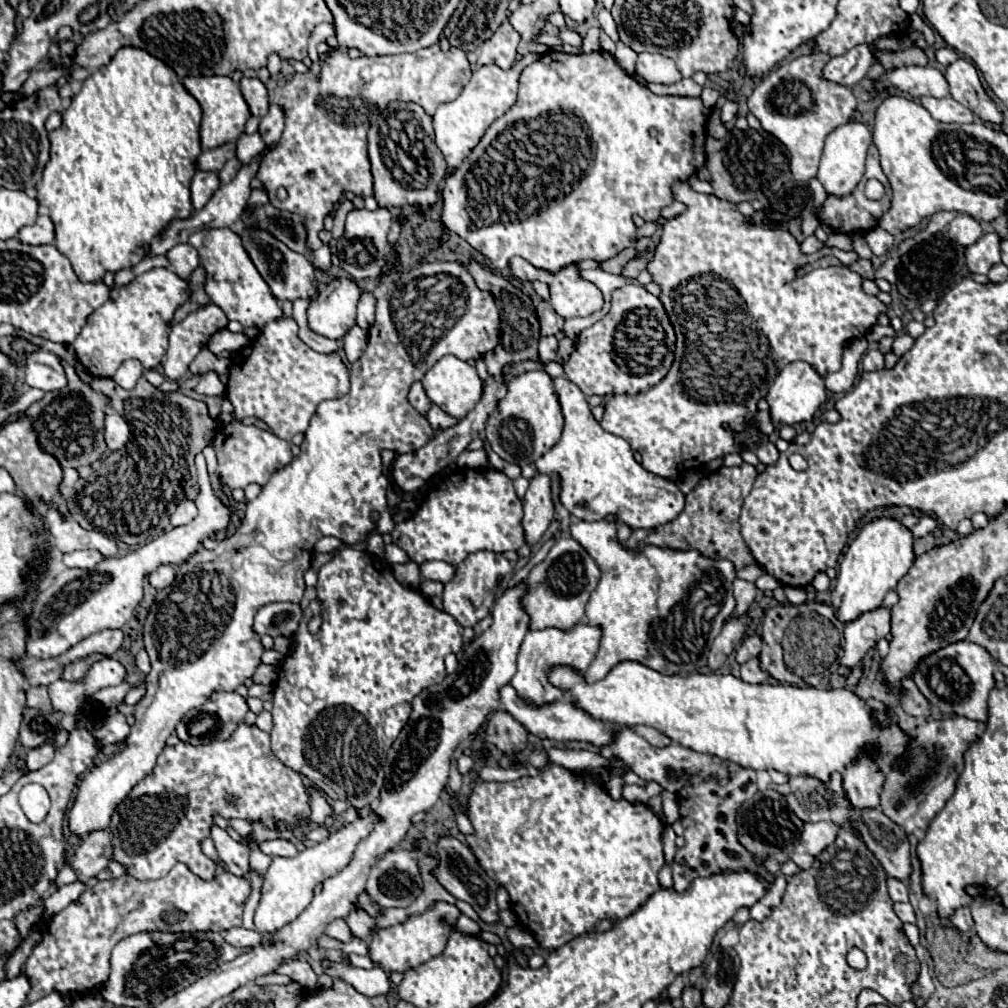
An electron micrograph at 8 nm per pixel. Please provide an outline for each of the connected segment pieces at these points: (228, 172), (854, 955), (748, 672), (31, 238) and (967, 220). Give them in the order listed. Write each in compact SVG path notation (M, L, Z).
M229 159L229 161L225 163L225 167L219 171L219 179L221 179L221 183L223 183L223 185L229 183L229 181L237 175L239 169L241 169L241 163L239 163L237 159Z
M853 948L847 954L847 962L854 969L861 970L867 965L867 958L860 949Z
M749 659L745 665L741 665L741 679L745 683L765 683L769 681L769 673L761 669L759 659Z
M45 209L39 211L39 217L33 225L27 225L25 229L19 231L19 239L27 245L45 245L55 241L55 229L49 213Z
M957 215L953 221L951 221L951 227L949 227L949 237L967 247L967 245L973 245L979 237L983 235L981 231L981 225L977 219L969 217L969 215Z

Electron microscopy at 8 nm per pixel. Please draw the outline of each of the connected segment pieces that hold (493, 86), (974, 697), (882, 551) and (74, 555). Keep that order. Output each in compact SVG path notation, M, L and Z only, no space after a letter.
M529 53L517 61L514 66L505 71L497 65L485 65L479 67L471 81L461 89L457 99L449 103L441 103L433 115L433 127L435 127L435 143L441 149L449 169L455 169L463 163L463 159L469 155L469 151L479 143L487 127L501 117L517 99L518 80L521 71L541 57L540 54Z
M959 641L925 657L913 673L913 681L927 701L937 705L943 715L955 713L967 719L987 721L987 697L995 687L993 669L993 659L983 647L969 641Z
M879 517L869 521L853 543L847 547L839 573L837 583L833 589L833 609L835 615L845 623L859 617L865 611L873 611L881 605L887 591L895 589L899 579L911 569L913 565L913 533L901 521L893 517Z
M85 549L85 551L71 551L63 555L63 563L67 567L79 567L79 569L95 569L95 565L103 559L103 555L99 551L93 549Z

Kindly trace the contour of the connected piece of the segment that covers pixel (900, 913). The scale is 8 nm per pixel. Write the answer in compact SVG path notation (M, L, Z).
M893 903L893 911L903 923L915 923L915 911L911 903Z

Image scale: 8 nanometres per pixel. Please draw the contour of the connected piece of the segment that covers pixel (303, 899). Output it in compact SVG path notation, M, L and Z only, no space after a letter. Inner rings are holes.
M369 813L367 817L359 817L357 821L331 833L325 841L317 843L315 847L307 847L293 859L273 857L273 861L267 869L267 877L263 879L259 905L255 909L255 917L253 917L255 929L259 933L273 933L273 931L281 929L283 925L295 921L301 915L301 911L309 905L309 901L313 899L315 885L323 883L327 877L333 877L351 861L351 855L353 855L357 843L371 833L373 823L375 823L375 813Z

